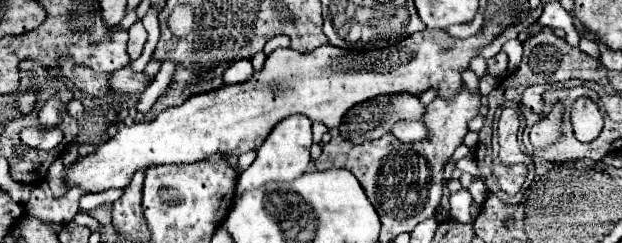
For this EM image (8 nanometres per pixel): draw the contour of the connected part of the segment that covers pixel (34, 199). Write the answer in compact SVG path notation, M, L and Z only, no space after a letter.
M34 185L30 201L24 205L26 213L36 217L42 223L50 225L68 225L78 211L78 199L82 197L82 189L74 187L60 199L54 199L46 185Z

